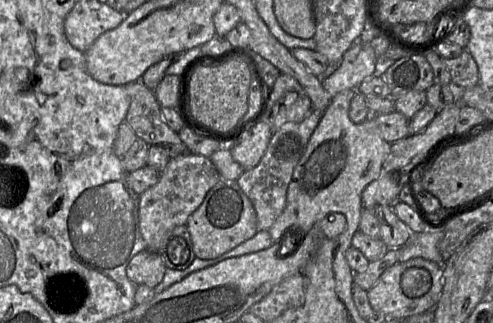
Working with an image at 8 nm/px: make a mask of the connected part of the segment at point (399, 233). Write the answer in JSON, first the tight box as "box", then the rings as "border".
{"box":[374,205,412,249],"border":[[[393,205],[378,206],[374,209],[380,222],[380,239],[388,249],[403,247],[412,235],[412,232],[395,214]]]}

